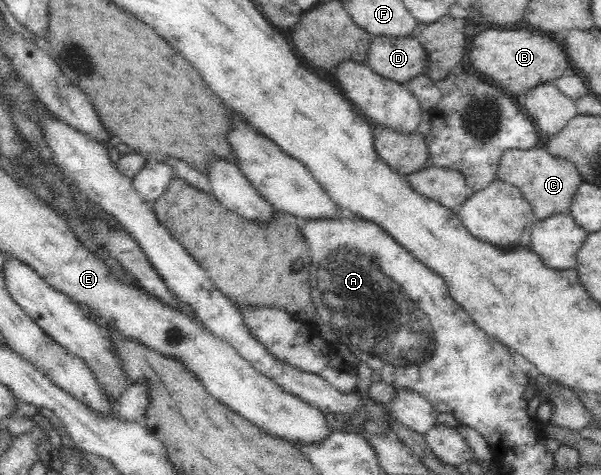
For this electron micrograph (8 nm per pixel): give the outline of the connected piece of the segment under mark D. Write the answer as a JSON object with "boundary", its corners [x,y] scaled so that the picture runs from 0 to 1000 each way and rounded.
{"boundary":[[[627,74],[617,84],[607,133],[634,162],[674,177],[707,154],[712,120],[694,82]]]}

